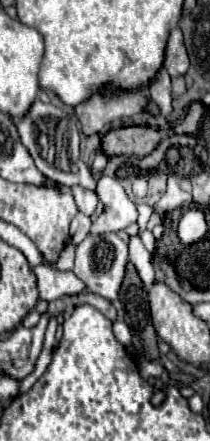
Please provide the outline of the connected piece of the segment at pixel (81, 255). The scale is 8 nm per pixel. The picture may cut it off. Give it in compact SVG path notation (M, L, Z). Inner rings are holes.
M102 234L102 236L88 236L84 242L76 246L76 266L74 274L86 284L86 288L94 294L100 294L108 300L118 298L124 274L128 264L128 244L116 234Z

